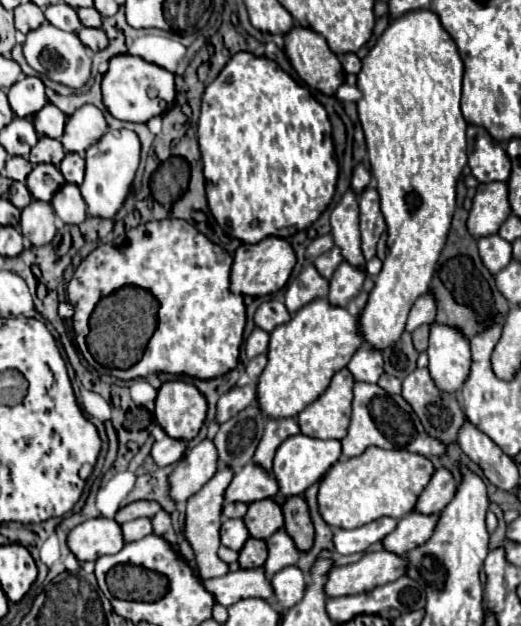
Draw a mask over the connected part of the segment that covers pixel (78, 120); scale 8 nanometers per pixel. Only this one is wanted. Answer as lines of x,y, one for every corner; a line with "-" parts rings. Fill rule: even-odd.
85,105
67,117
65,133
61,135
59,141
63,143
65,151
79,153
85,158
87,149
93,143
97,143
105,135
105,131
107,131
107,121
103,113
93,105

